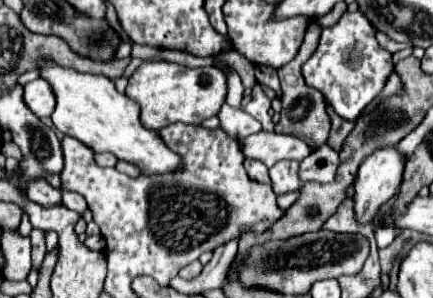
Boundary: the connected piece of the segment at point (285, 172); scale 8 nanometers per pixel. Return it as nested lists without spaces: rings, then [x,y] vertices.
[[[279,161],[269,169],[269,175],[271,175],[271,183],[277,195],[301,189],[299,161]]]

